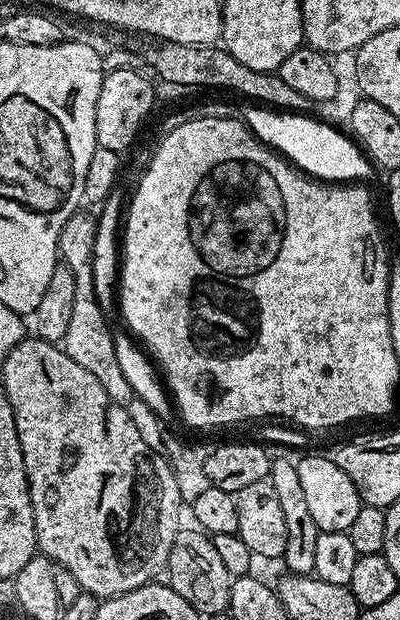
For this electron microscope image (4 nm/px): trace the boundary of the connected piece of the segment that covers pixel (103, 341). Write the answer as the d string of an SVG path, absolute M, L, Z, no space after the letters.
M81 209L72 214L70 221L66 221L60 234L58 255L73 273L75 282L74 310L71 312L70 325L67 326L62 346L71 359L78 361L78 365L82 365L82 369L91 373L97 379L98 385L106 389L106 397L110 402L127 405L134 398L134 394L121 366L118 365L114 331L110 322L103 316L98 297L95 296L92 250L95 247L96 224L97 216L93 212L91 215L87 209Z

